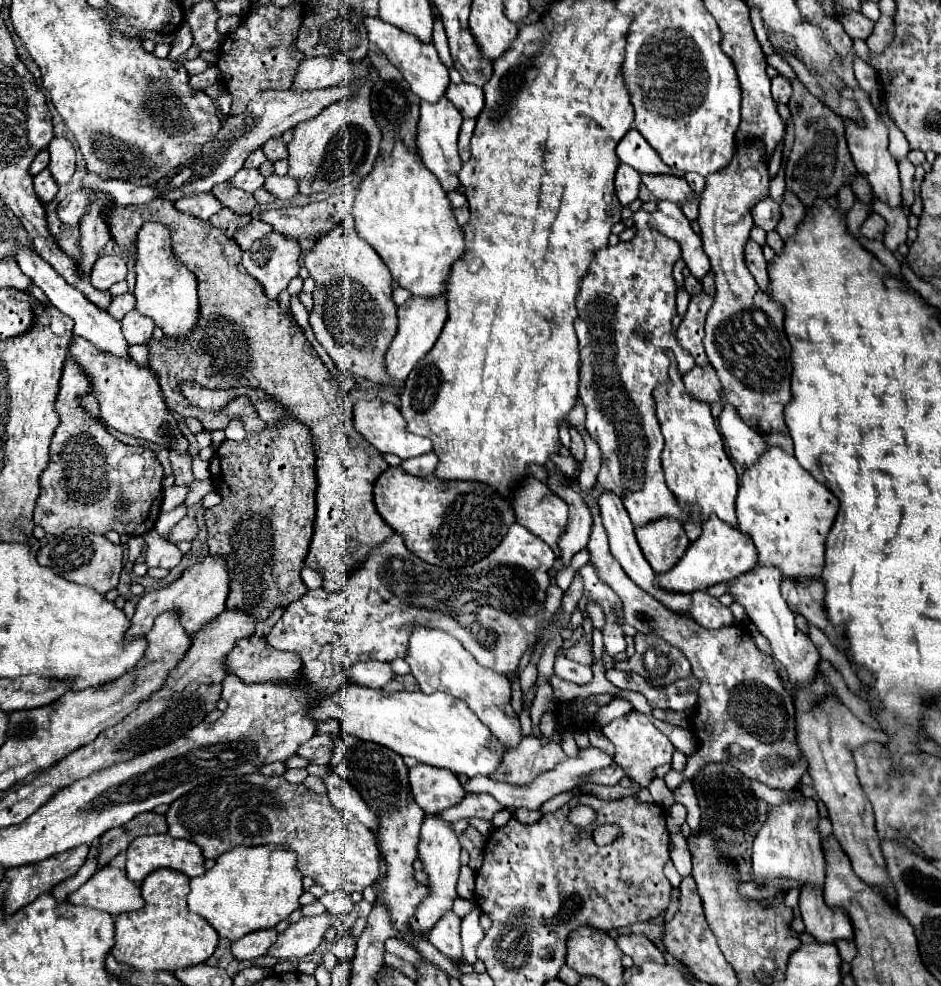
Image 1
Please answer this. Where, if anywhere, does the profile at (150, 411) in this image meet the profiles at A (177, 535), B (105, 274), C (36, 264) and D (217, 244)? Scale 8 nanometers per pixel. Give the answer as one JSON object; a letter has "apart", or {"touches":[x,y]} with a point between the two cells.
{"A":"apart","B":"apart","C":{"touches":[100,350]},"D":{"touches":[160,389]}}

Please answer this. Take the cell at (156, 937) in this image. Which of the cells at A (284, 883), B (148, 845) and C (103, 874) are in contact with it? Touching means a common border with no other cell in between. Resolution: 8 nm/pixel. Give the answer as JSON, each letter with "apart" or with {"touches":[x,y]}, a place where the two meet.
{"A":{"touches":[199,914]},"B":{"touches":[166,868]},"C":{"touches":[138,907]}}

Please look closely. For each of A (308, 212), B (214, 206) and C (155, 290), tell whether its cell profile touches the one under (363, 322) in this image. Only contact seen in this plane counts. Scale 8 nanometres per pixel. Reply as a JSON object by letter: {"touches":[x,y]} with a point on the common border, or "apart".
{"A":{"touches":[330,229]},"B":"apart","C":"apart"}

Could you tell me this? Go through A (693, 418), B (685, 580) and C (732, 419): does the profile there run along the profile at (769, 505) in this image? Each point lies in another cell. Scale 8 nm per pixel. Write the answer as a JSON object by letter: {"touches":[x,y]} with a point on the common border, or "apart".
{"A":{"touches":[735,505]},"B":{"touches":[752,542]},"C":{"touches":[757,460]}}

